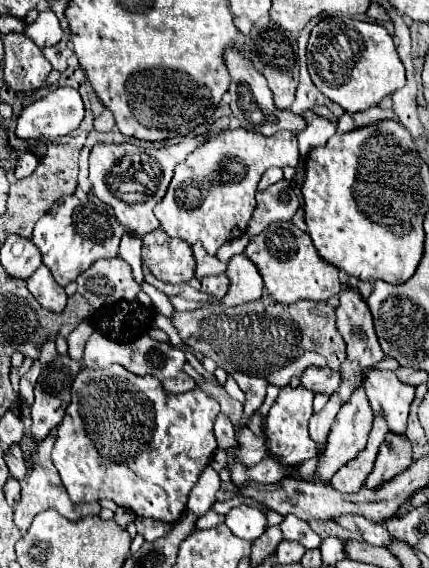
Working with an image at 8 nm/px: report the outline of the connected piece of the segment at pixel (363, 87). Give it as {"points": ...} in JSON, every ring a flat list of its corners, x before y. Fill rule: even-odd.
{"points":[[346,16,320,20,312,28,308,40,308,72,316,88,332,102,340,104,348,114,364,112,366,108,380,104,384,96,394,94,406,84,404,66,386,28],[346,50,350,50,350,60,344,68]]}

